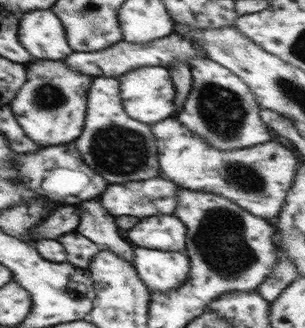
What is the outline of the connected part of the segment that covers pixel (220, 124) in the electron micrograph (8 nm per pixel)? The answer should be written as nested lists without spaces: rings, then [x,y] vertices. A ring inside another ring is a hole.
[[[208,56],[191,59],[189,68],[193,77],[192,91],[182,107],[182,113],[178,113],[178,121],[184,127],[204,137],[204,141],[212,147],[224,151],[270,141],[270,131],[260,117],[256,96],[242,79]]]

